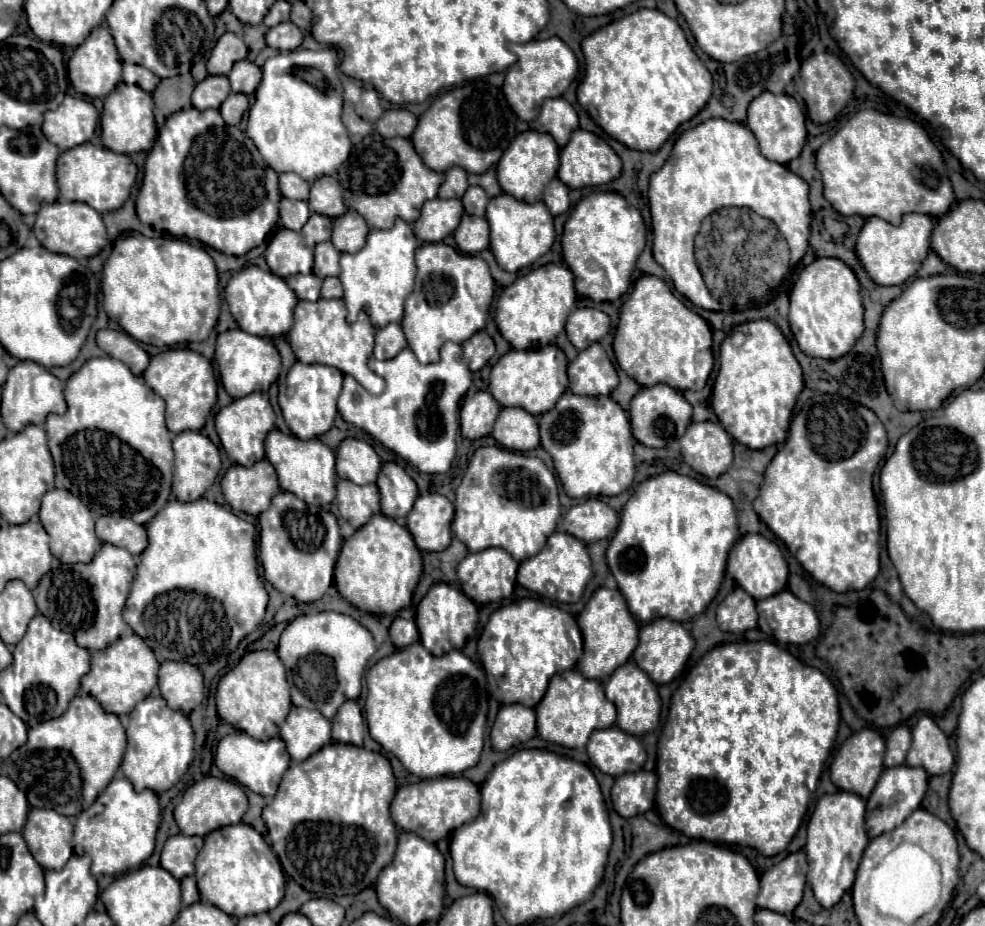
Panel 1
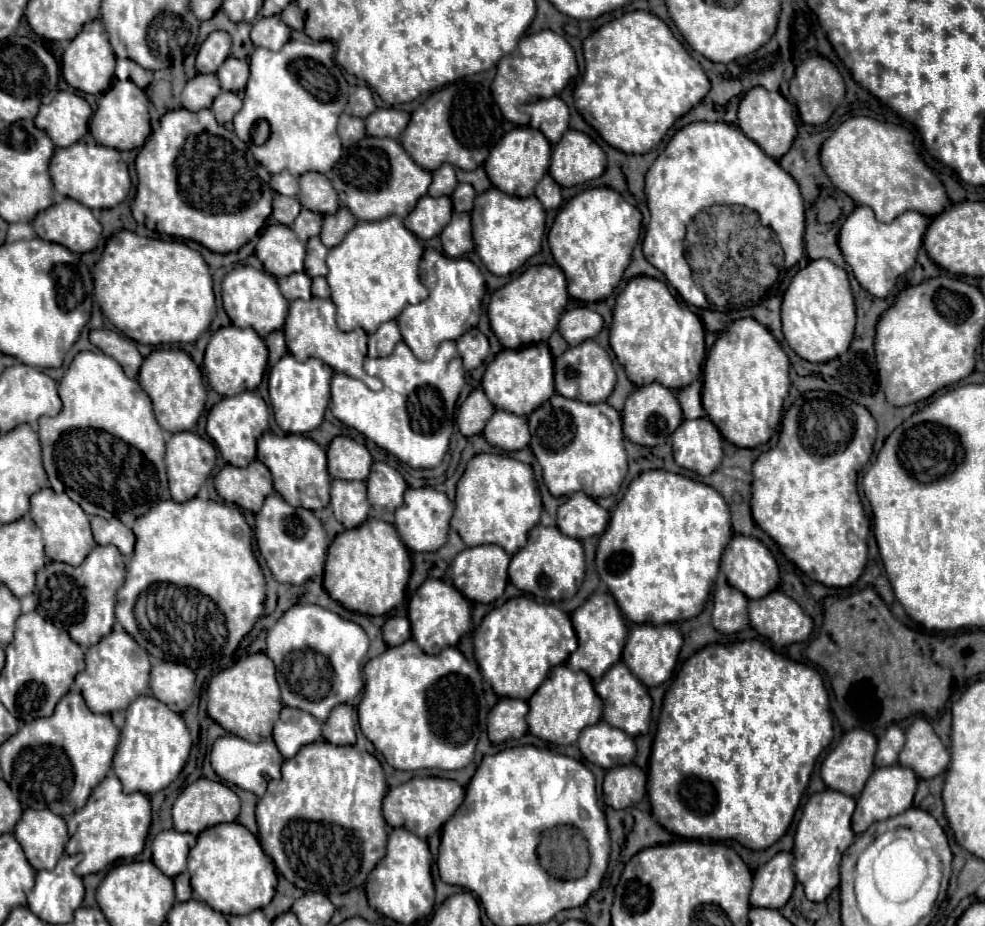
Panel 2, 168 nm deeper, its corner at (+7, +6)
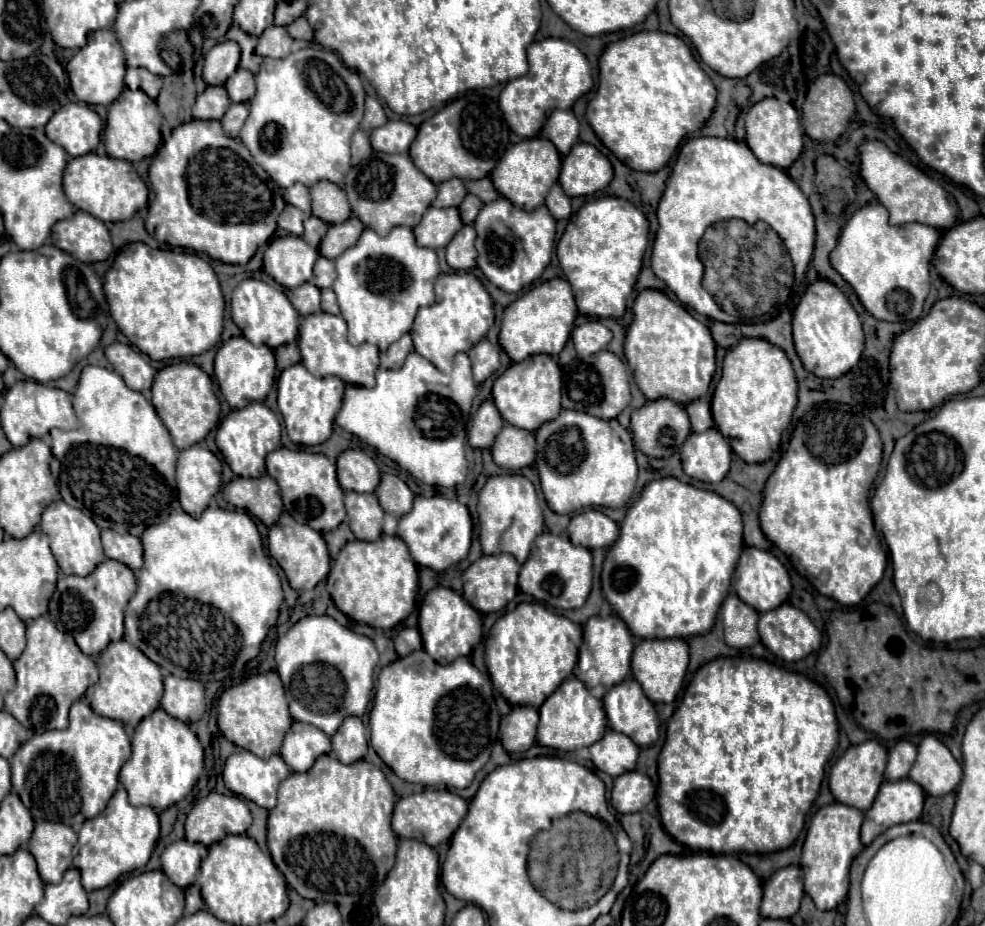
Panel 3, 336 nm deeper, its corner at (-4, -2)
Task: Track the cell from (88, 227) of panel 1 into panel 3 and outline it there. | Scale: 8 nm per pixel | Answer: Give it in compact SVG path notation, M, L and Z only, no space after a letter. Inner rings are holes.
M76 211L72 219L58 221L52 227L52 243L84 263L106 261L112 253L106 225L84 211Z

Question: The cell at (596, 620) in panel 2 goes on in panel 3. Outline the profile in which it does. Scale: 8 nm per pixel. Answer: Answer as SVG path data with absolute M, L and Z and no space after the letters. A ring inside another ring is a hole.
M610 615L610 617L592 617L583 629L583 643L579 650L578 663L574 674L581 681L586 683L588 689L602 685L606 689L618 685L630 675L630 655L632 655L634 643L628 627L620 617Z

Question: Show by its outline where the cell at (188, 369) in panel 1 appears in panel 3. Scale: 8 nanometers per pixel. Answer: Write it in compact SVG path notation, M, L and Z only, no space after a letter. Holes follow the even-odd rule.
M178 363L158 371L152 385L152 405L156 407L162 423L168 427L178 449L204 441L206 435L216 427L220 415L220 403L212 391L212 379L194 363Z

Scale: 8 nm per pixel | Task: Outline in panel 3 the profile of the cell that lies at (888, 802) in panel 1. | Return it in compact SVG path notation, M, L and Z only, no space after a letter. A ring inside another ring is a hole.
M912 779L884 781L872 809L866 811L862 825L862 843L870 845L874 837L892 825L916 821L922 813L924 791Z

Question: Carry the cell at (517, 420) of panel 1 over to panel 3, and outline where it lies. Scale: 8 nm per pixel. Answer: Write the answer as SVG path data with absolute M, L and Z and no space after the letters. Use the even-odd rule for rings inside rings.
M504 425L500 437L496 437L496 445L492 447L492 459L498 467L518 471L534 463L536 457L536 439L532 433L524 429L516 429L514 425Z

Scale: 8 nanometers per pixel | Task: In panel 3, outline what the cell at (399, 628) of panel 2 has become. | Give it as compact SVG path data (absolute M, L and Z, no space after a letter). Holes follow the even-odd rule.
M402 629L396 637L394 637L394 647L396 647L396 653L400 657L406 657L408 653L416 651L416 649L422 649L422 639L420 639L420 633L418 629Z

